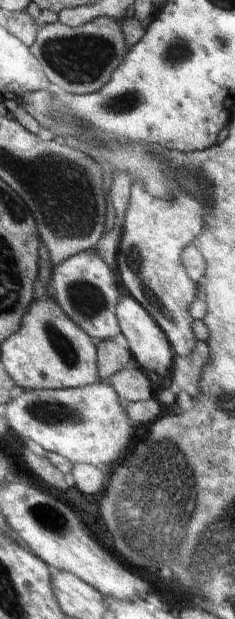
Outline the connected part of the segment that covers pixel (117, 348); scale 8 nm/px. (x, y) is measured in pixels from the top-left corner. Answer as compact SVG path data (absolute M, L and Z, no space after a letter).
M115 340L95 341L94 344L98 353L98 374L102 380L108 380L110 375L123 368L139 367L130 350L123 348Z

